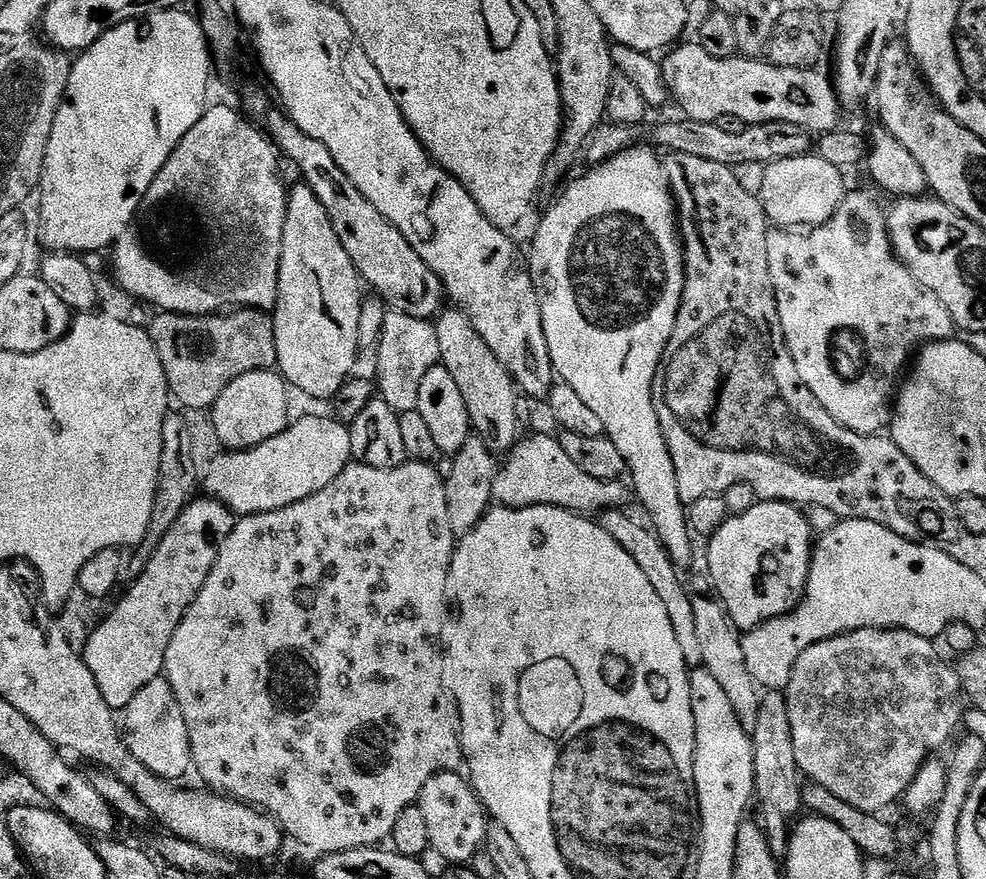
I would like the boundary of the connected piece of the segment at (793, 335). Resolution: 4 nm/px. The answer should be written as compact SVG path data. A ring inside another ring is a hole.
M881 188L869 189L869 192L844 191L834 214L830 214L824 224L776 224L764 232L763 242L787 351L798 362L802 379L817 388L828 408L834 410L833 418L842 427L863 436L885 431L886 413L894 385L901 375L900 367L909 363L910 353L925 339L923 336L932 324L928 317L929 297L919 284L908 280L908 275L892 264L894 256L888 256L888 244L884 244L884 228L892 228L888 218L899 207L899 199L889 199ZM868 224L872 224L872 232L868 232Z

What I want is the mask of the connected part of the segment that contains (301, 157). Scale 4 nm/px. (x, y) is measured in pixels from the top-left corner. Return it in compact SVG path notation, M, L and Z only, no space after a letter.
M248 88L244 92L244 104L256 116L264 116L263 127L267 135L274 141L281 153L285 152L300 167L303 183L322 202L330 222L334 226L334 234L338 234L338 242L342 242L342 250L350 254L350 262L354 262L356 274L365 285L373 288L375 295L383 300L389 309L416 316L420 320L435 317L441 311L440 296L445 295L444 285L414 254L414 250L406 238L362 194L345 176L340 175L338 162L330 158L330 150L322 146L314 138L310 138L279 107L272 108L268 96L260 88Z

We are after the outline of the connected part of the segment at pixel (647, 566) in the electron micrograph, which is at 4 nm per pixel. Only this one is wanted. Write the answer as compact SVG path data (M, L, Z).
M618 508L605 509L599 515L598 522L644 571L644 575L652 584L652 588L656 590L656 594L658 594L668 612L669 620L673 626L675 642L677 642L678 649L684 656L684 661L687 665L695 665L698 660L699 640L697 638L697 624L694 620L693 599L691 595L686 594L678 578L679 571L669 558L668 552L661 546L655 533L647 527L645 527L646 529L642 528L620 511L622 510Z

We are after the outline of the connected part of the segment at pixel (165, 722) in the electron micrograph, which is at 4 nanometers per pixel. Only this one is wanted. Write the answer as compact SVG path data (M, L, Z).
M157 678L134 698L122 710L122 736L128 748L134 754L146 770L150 770L156 776L162 777L169 782L179 781L179 776L184 776L193 767L192 751L190 750L190 738L186 730L186 722L182 718L182 710L174 698L174 690L170 682L163 678Z

